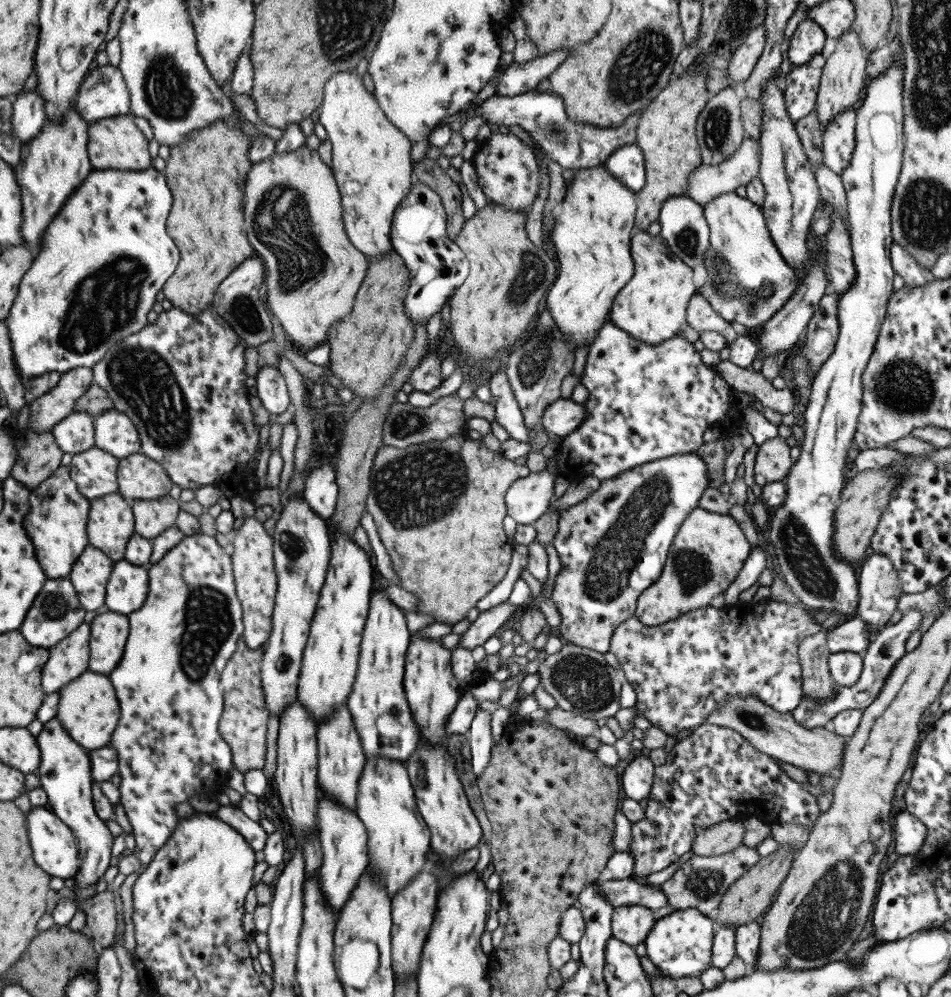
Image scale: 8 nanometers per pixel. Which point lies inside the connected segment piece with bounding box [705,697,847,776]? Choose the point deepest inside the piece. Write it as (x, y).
(820, 749)

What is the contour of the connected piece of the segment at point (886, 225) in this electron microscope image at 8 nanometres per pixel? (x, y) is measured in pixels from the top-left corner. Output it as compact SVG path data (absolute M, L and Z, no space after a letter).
M894 40L892 47L892 67L888 67L882 75L872 80L866 90L866 98L858 108L855 126L856 146L844 173L840 175L846 198L848 201L849 234L853 250L853 261L856 267L856 280L844 294L838 294L838 322L839 335L828 360L819 366L811 384L810 395L803 417L804 436L801 440L801 451L798 460L785 476L786 500L779 506L771 509L768 522L768 538L774 548L780 572L790 591L796 595L809 609L826 609L834 613L853 618L859 609L858 582L856 581L857 567L848 561L840 560L832 550L832 521L841 499L841 492L849 477L845 470L848 450L852 444L857 429L857 420L862 408L864 390L862 377L867 362L876 346L884 317L888 310L888 299L891 297L894 269L891 265L891 204L895 188L901 174L904 148L904 65L900 56L904 55L904 46L900 40Z

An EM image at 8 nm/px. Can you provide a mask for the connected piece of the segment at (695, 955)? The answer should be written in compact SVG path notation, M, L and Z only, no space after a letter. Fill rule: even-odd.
M692 907L672 911L655 921L650 934L643 942L647 957L660 969L663 976L674 979L699 977L711 967L713 938L716 922Z

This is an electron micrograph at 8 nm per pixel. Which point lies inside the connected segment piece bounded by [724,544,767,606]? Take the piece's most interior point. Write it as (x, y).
(756, 563)

